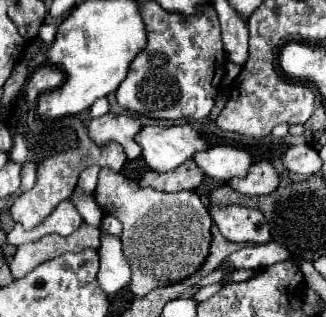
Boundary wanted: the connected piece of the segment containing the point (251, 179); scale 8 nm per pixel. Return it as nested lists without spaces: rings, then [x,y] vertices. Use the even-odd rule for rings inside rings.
[[[260,161],[252,163],[246,177],[232,179],[228,185],[242,195],[268,195],[278,187],[278,173],[268,161]]]

